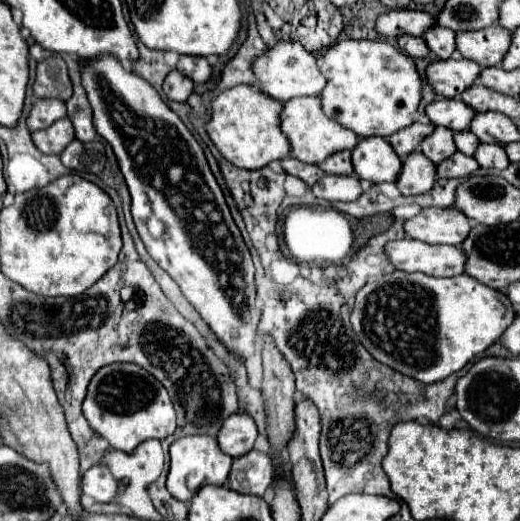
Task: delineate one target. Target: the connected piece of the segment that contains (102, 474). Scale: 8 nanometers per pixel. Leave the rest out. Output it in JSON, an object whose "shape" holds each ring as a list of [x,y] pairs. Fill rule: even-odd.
{"shape":[[[94,465],[82,475],[82,491],[96,503],[110,503],[116,489],[118,481],[114,481],[110,469],[104,465]]]}

